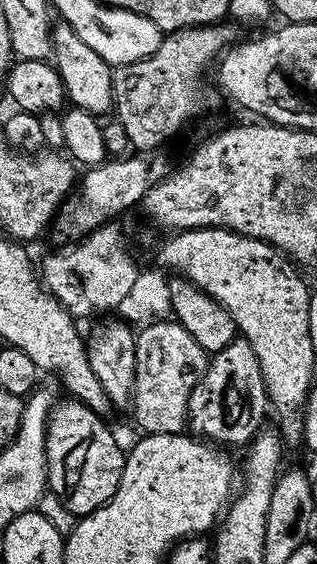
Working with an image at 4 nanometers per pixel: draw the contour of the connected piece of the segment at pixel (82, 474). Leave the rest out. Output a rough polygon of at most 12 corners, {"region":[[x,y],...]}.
{"region":[[76,399],[48,415],[49,490],[76,517],[112,499],[127,459]]}

